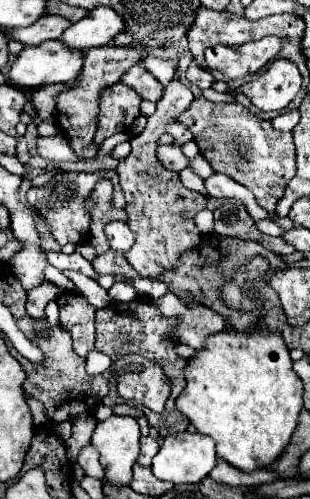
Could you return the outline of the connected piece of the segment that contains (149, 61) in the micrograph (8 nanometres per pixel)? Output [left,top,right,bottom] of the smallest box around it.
[142,55,178,85]

